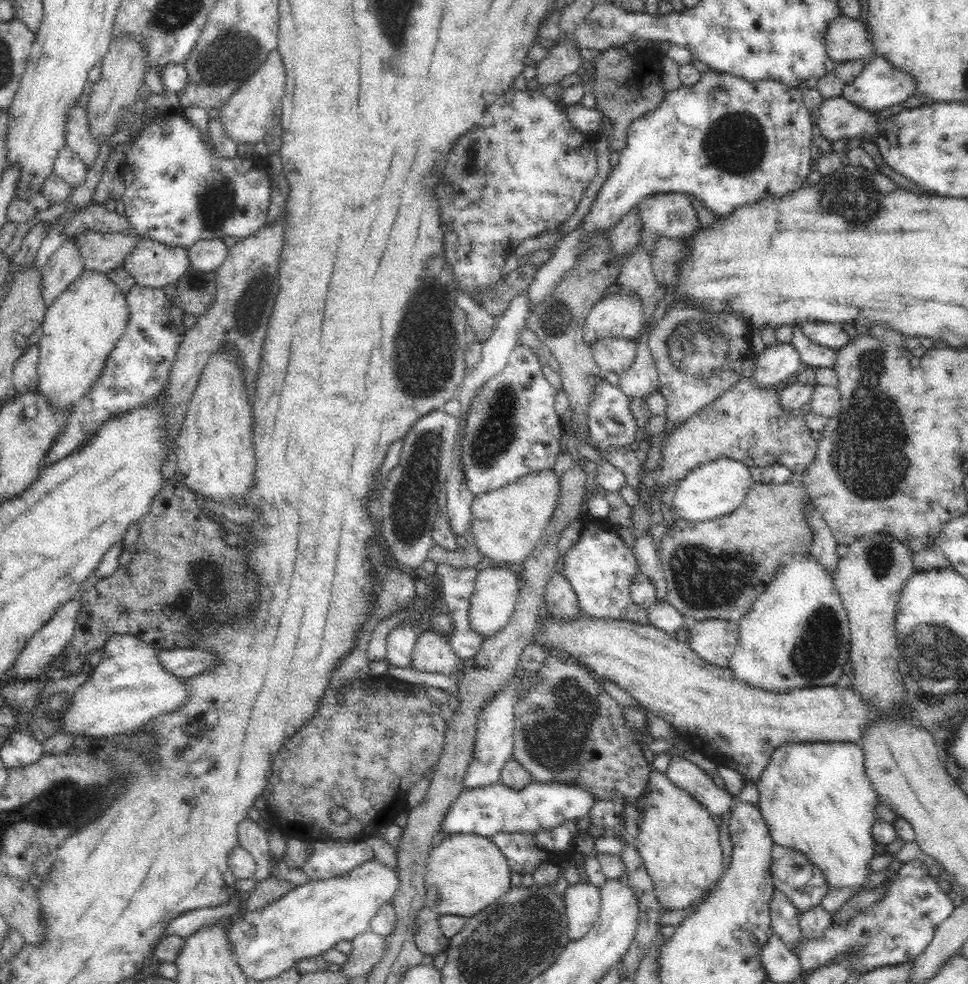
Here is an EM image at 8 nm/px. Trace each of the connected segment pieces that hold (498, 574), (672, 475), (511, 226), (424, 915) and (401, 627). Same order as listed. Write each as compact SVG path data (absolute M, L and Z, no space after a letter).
M485 564L480 566L467 612L470 630L479 634L484 639L492 638L494 634L498 634L510 622L510 618L512 618L518 602L520 588L518 569L510 567L498 568Z
M745 376L740 379L732 388L729 388L722 396L719 396L712 404L709 404L707 407L701 408L696 414L692 415L688 420L685 420L679 426L677 426L670 435L666 436L666 440L664 446L662 448L662 455L664 456L663 468L653 474L642 472L642 477L644 479L644 485L652 492L655 489L655 485L660 485L664 490L664 487L672 487L674 489L678 482L688 474L697 468L700 464L705 464L714 460L719 460L722 458L732 458L732 460L736 460L742 462L749 470L752 467L768 467L772 464L784 464L787 468L792 470L792 473L800 473L804 472L806 468L808 468L808 464L811 464L812 460L814 460L814 456L816 456L816 441L810 435L811 430L807 427L804 413L802 413L801 409L786 409L782 403L780 403L780 388L776 385L770 385L769 387L764 387L758 385L752 377Z
M512 86L506 92L503 92L502 95L497 96L496 100L493 100L492 104L489 105L484 110L484 116L481 120L476 122L472 128L468 128L468 132L464 132L460 138L454 140L454 146L450 148L450 152L442 160L441 168L444 168L444 170L439 172L439 183L436 183L435 187L431 188L431 193L435 196L435 200L437 200L437 208L439 208L437 223L439 228L441 228L444 260L450 265L454 282L460 289L470 293L472 298L473 290L477 286L488 285L488 287L491 287L496 281L500 280L499 276L503 266L506 264L506 260L523 240L544 234L547 230L552 230L574 214L574 210L580 204L581 196L584 196L597 171L595 144L598 134L595 132L582 132L574 127L565 108L562 108L556 101L552 101L542 94L540 88L535 90L527 88L517 90Z
M426 906L417 915L414 938L420 953L433 959L449 948L449 938L439 927L438 914Z
M401 623L387 634L387 659L396 666L411 665L411 654L416 642L416 632L410 623Z

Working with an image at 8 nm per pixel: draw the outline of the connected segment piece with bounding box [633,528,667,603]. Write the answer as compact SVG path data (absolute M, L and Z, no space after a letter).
M648 528L644 534L637 534L633 544L634 554L639 566L639 574L646 575L656 591L656 603L667 601L667 582L662 570L660 555L654 536Z

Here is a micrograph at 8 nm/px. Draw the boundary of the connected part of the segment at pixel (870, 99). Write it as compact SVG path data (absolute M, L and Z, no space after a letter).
M876 56L866 62L864 70L850 84L844 85L841 96L869 112L880 112L898 102L908 100L916 95L916 90L918 90L918 83L910 73L900 70L888 59Z

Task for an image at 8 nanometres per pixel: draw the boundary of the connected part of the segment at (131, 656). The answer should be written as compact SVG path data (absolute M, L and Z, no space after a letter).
M112 636L106 642L106 646L102 646L102 654L100 664L93 667L90 680L76 690L74 698L67 704L62 724L60 724L64 730L73 733L75 736L90 735L93 738L112 736L117 733L130 733L142 728L150 720L158 718L162 714L172 714L178 708L188 704L192 691L190 691L186 679L170 673L162 665L158 651L152 645L140 640L139 637Z

